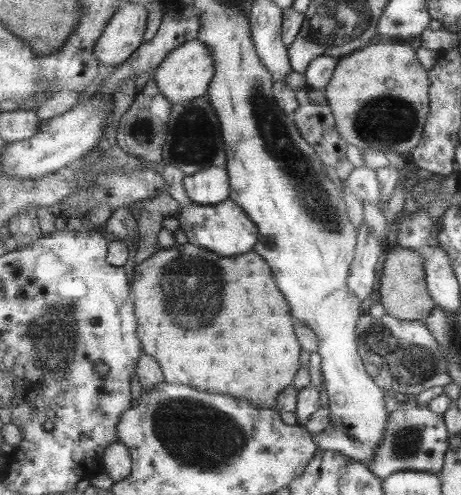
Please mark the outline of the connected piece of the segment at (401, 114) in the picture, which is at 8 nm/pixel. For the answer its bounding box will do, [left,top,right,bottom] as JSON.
[325,44,432,156]

